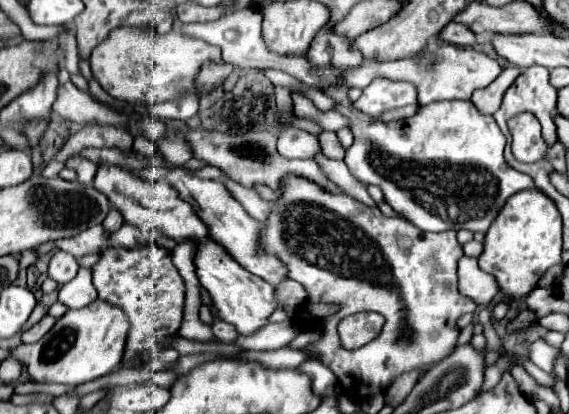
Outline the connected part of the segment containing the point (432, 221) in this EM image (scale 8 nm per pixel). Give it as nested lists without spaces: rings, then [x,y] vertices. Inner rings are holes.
[[[329,85],[325,93],[339,101],[337,111],[351,119],[351,131],[355,133],[355,143],[347,151],[345,161],[353,177],[365,185],[381,187],[385,201],[413,225],[423,231],[445,231],[445,229],[471,229],[485,233],[497,213],[503,209],[507,199],[519,191],[535,189],[535,183],[529,175],[515,171],[503,159],[505,137],[497,129],[493,117],[477,113],[477,107],[471,101],[437,101],[425,107],[419,107],[417,113],[405,121],[391,123],[373,123],[365,113],[357,113],[351,107],[345,85]]]

